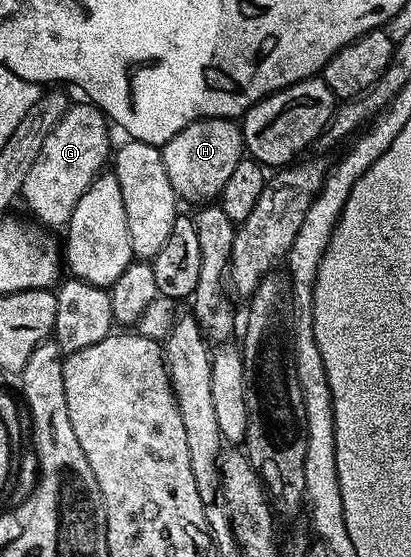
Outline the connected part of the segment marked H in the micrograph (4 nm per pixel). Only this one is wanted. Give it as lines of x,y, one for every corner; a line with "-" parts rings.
235,119
194,122
167,140
162,151
170,186
174,186
181,201
189,200
193,206
219,197
222,186
226,186
226,178
230,178
234,166
238,166
246,152
241,125

